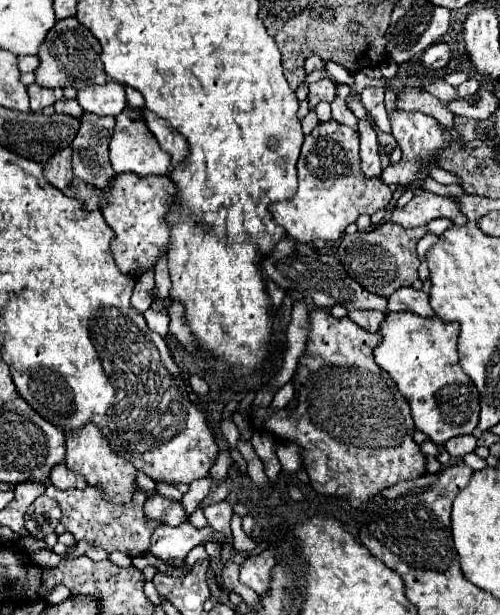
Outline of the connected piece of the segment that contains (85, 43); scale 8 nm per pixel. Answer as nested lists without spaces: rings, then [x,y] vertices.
[[[75,17],[61,19],[55,23],[55,27],[49,29],[47,37],[43,39],[43,45],[39,47],[39,69],[35,69],[35,83],[39,87],[75,87],[85,89],[87,85],[95,83],[107,83],[107,75],[103,71],[101,63],[101,45],[91,35],[87,27],[83,27]]]

